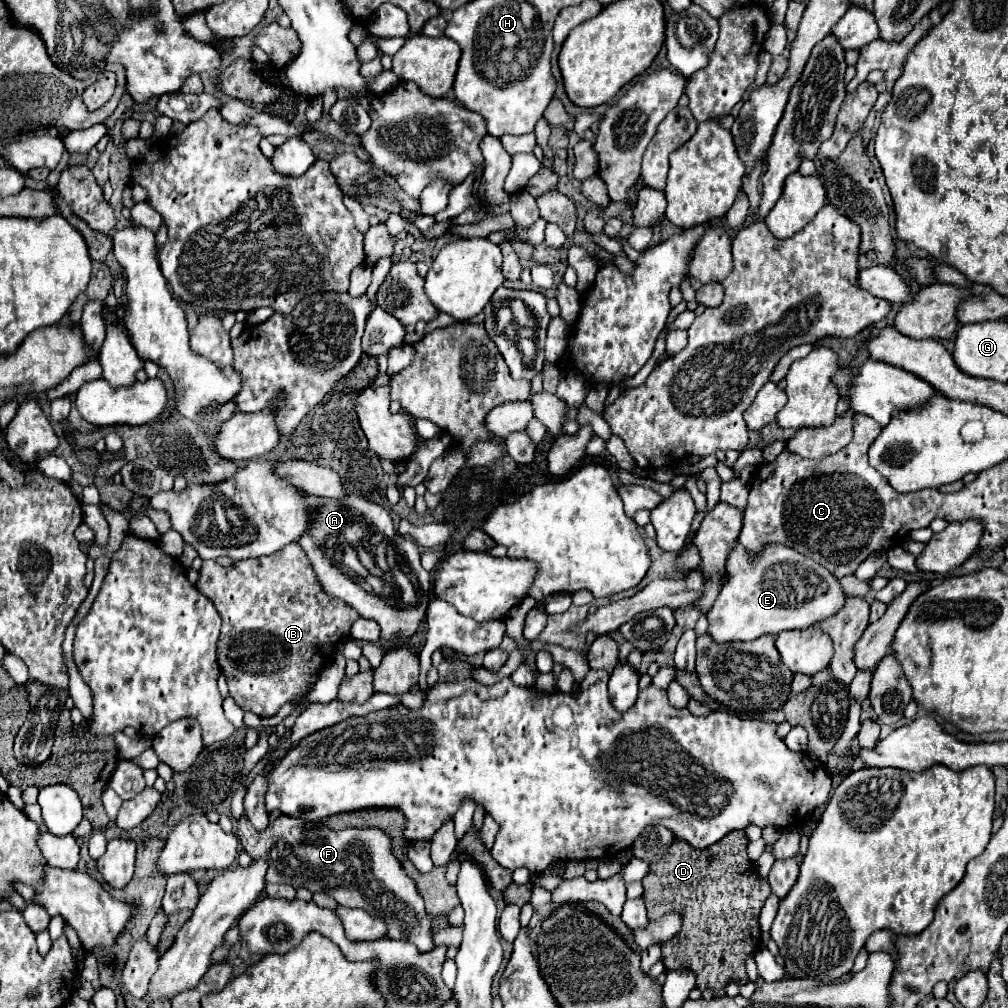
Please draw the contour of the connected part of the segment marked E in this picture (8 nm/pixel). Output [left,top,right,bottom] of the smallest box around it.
[706,542,844,642]

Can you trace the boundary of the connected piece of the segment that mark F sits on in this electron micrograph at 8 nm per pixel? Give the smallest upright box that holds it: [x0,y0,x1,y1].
[236,816,432,952]

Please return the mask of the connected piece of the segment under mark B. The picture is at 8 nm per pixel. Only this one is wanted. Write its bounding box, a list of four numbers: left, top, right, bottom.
[196,544,360,716]

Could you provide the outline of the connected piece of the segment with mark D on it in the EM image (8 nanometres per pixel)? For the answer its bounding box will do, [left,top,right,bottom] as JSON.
[642,830,772,992]

